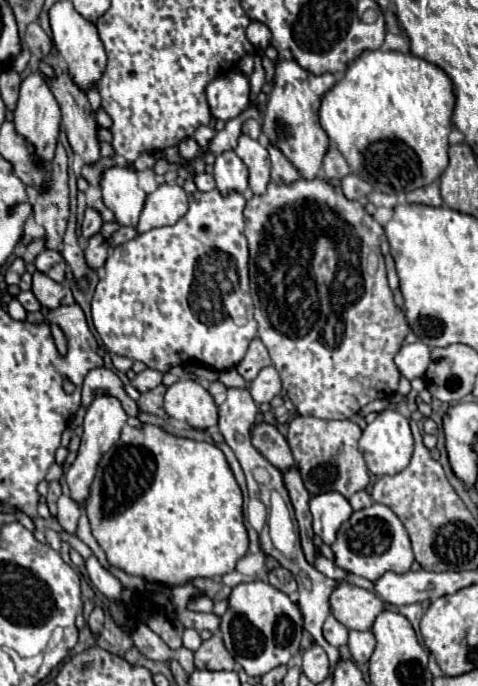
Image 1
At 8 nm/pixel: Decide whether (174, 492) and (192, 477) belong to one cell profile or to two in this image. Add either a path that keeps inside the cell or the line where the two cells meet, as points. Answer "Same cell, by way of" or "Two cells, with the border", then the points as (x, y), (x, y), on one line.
Same cell, by way of (188, 491)

